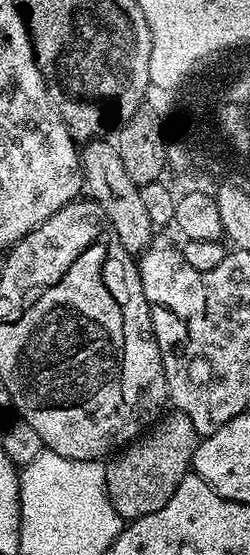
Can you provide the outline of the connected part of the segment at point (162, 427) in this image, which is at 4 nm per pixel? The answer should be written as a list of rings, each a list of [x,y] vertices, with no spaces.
[[[172,410],[140,439],[123,449],[111,461],[113,464],[107,465],[106,490],[121,521],[131,522],[146,514],[154,514],[154,510],[162,510],[162,506],[174,498],[174,490],[178,490],[182,478],[191,469],[197,443],[194,422],[190,422],[184,412]]]

